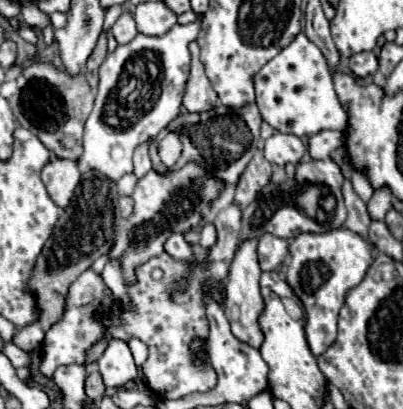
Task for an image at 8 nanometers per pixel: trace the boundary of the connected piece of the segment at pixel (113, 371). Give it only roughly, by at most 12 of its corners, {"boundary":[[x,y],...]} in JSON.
{"boundary":[[109,341],[97,361],[105,387],[137,379],[123,341]]}

